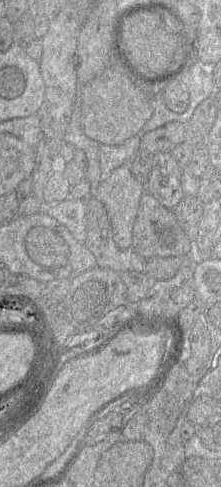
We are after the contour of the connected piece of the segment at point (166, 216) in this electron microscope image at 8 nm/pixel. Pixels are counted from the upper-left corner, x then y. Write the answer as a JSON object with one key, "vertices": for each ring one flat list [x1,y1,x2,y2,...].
{"vertices":[[145,190,141,196,132,228,132,249,144,259,191,256,194,253,194,244,186,236,173,210,161,205,155,197]]}

